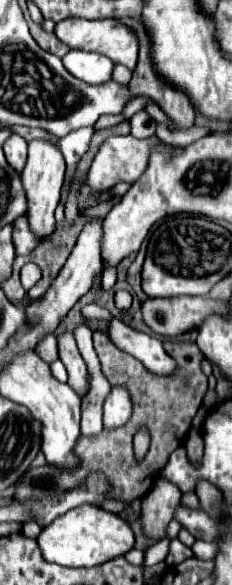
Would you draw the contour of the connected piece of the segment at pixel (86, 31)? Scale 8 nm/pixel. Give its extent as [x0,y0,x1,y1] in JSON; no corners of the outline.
[55,19,139,69]

